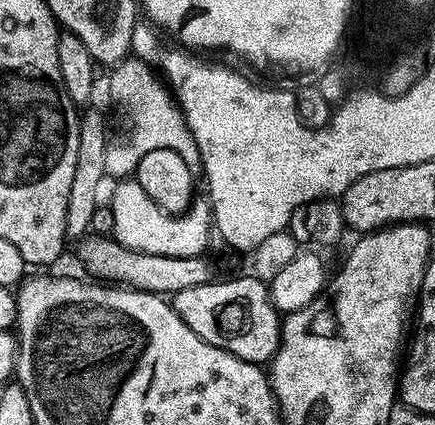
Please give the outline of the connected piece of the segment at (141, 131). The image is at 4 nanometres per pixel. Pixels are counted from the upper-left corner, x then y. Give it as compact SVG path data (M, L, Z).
M129 56L121 61L118 66L111 71L109 80L109 90L114 100L119 104L122 112L127 118L129 128L126 130L125 136L117 139L115 137L108 143L105 156L105 168L108 177L115 180L123 180L134 175L135 169L141 160L141 156L149 152L168 151L180 154L185 159L192 173L197 176L203 171L203 161L201 160L200 149L196 146L192 133L189 132L188 124L184 120L183 111L180 109L178 102L174 100L174 95L170 87L156 74L153 74L152 65L144 60Z

